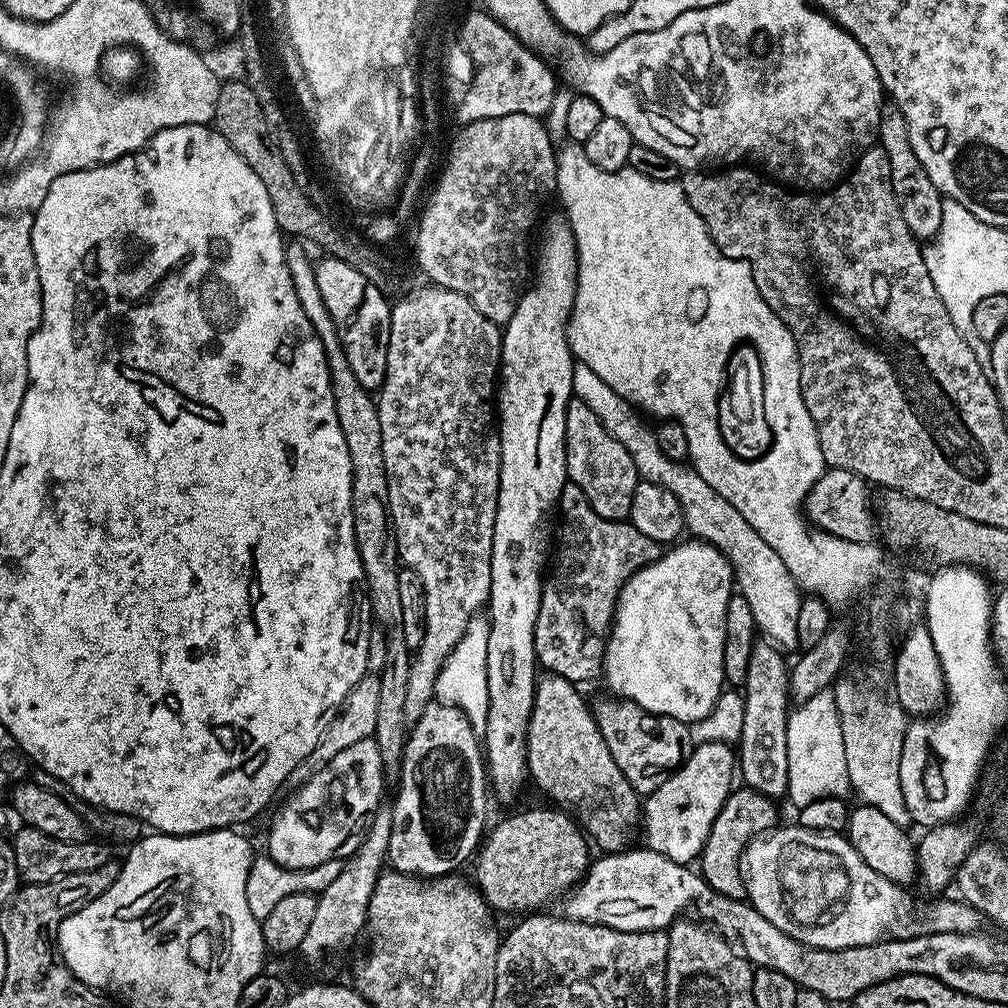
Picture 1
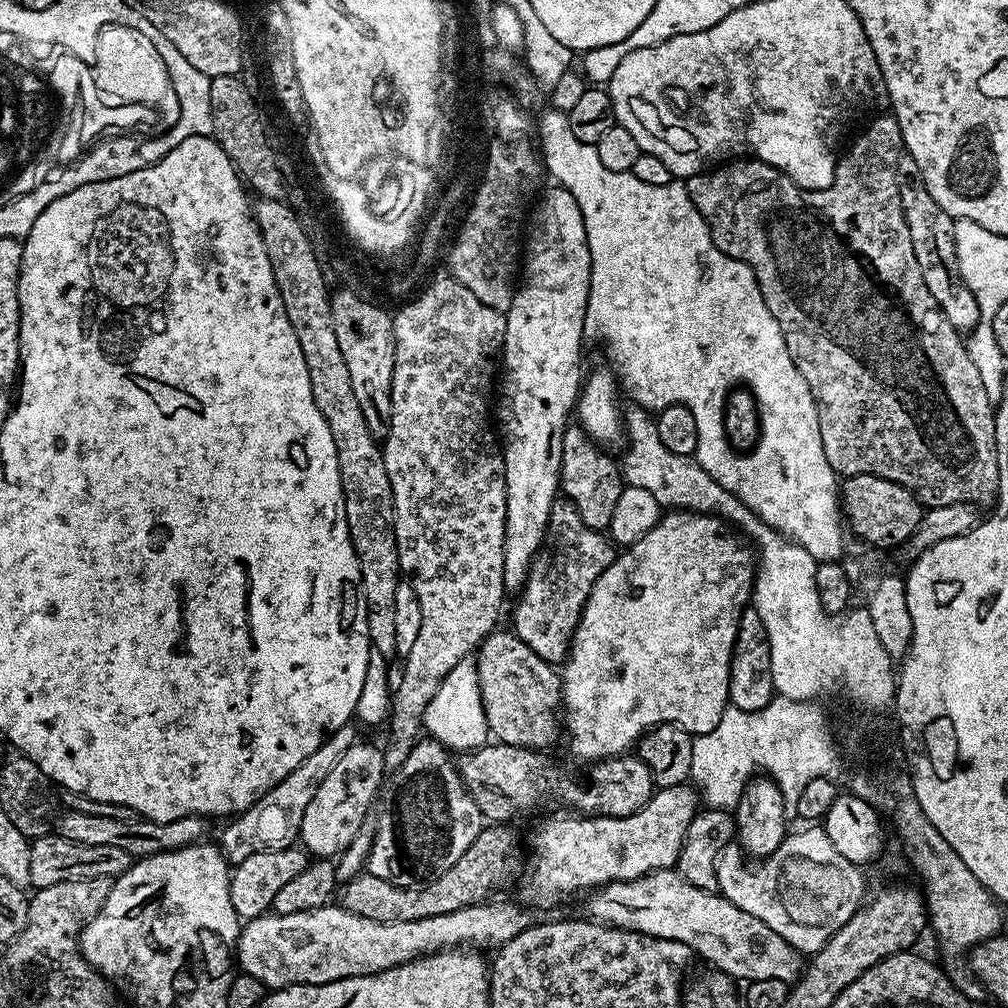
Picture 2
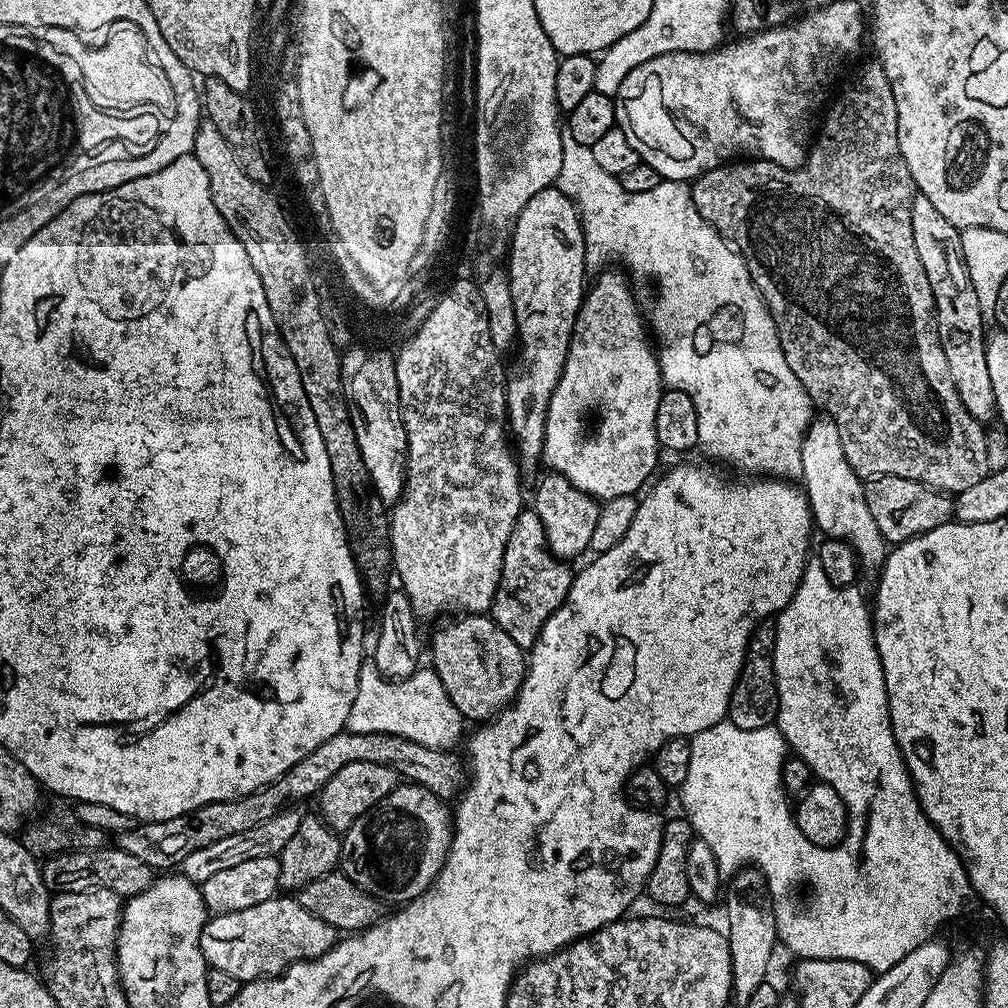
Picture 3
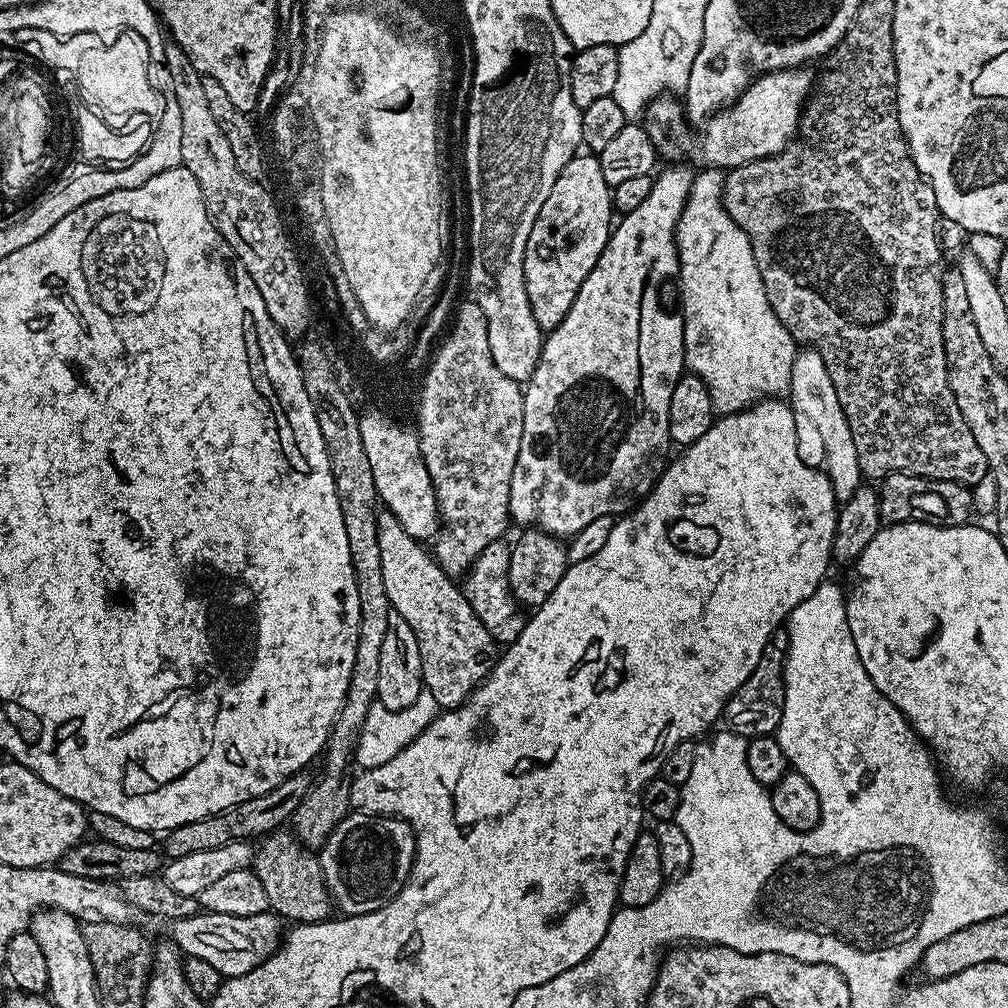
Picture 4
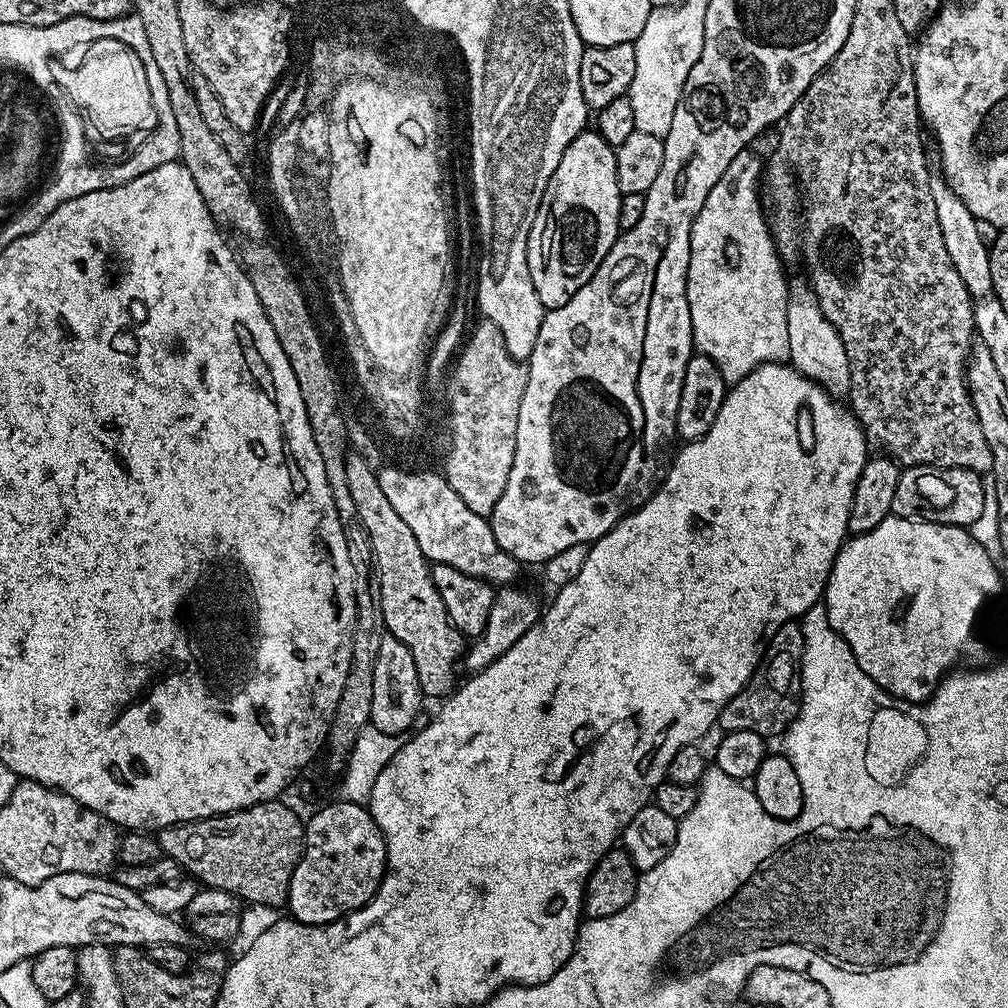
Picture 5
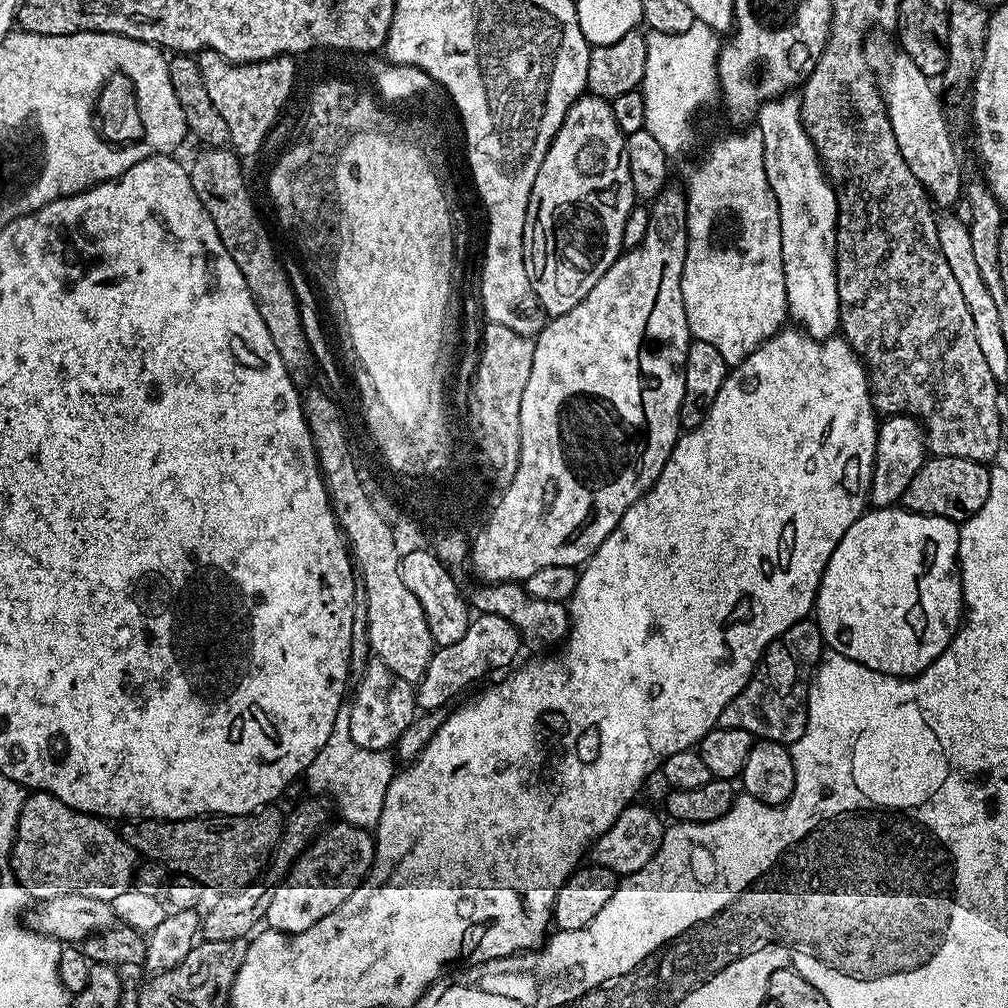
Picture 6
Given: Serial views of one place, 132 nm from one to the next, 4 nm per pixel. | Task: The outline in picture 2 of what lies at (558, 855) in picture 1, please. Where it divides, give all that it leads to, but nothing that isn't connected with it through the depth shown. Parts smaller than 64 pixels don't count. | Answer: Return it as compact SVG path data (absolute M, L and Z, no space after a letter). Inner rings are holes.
M492 822L481 828L478 838L470 842L470 850L466 850L466 854L462 854L462 858L450 866L450 870L426 884L410 888L394 886L382 878L371 876L365 870L353 880L343 881L338 892L338 904L347 912L382 923L413 922L415 919L450 914L479 904L496 894L491 892L514 883L520 872L520 840L515 830L508 827L512 826L504 822Z

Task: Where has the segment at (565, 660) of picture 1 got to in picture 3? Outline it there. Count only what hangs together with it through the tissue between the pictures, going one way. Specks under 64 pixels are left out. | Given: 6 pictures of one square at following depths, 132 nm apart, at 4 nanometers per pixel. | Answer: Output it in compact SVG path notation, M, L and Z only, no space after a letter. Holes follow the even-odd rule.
M535 510L521 511L514 530L506 542L502 570L490 615L518 646L531 649L540 636L542 626L562 606L572 585L573 569L548 551L544 542L544 527Z

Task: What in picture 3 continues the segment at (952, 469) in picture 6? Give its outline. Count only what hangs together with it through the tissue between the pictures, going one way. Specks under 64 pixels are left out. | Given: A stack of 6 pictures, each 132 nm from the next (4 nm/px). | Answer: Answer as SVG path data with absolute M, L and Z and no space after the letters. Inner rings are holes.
M878 476L867 481L866 506L870 506L870 514L874 514L874 522L878 522L878 530L889 545L905 544L915 536L926 534L938 526L949 523L954 516L954 500L951 495L928 488L922 482L914 482L910 478L897 476Z

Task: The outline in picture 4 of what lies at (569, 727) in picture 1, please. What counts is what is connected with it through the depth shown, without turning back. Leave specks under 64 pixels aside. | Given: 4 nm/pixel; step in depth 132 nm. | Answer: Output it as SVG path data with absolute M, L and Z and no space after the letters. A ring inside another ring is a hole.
M386 510L376 513L378 522L378 554L382 554L382 582L386 582L386 598L392 603L392 611L398 613L406 622L410 622L410 630L418 638L418 650L422 654L422 678L427 692L434 694L437 709L451 710L462 704L465 698L483 684L492 670L492 665L498 659L498 645L492 636L482 626L478 614L465 598L461 585L448 573L442 571L436 562L436 557L428 552L421 541L416 540Z

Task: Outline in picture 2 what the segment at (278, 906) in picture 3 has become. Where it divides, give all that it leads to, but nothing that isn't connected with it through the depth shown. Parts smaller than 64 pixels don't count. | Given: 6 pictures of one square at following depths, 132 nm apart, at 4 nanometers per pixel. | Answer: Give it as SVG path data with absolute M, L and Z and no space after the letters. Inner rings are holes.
M495 900L413 922L375 922L347 912L339 904L327 904L297 914L267 912L241 927L234 946L236 962L245 975L258 978L265 989L275 990L291 985L325 985L342 978L373 976L446 948L471 946L496 950L522 934L522 930L532 927L534 917L508 900Z

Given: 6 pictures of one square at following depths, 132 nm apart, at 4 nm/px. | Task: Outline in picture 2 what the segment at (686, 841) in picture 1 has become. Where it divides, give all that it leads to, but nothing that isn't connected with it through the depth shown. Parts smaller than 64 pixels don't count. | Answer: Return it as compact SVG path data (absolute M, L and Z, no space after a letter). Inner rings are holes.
M689 783L675 784L674 787L657 789L642 810L623 818L613 816L586 816L583 814L564 814L553 820L544 820L532 836L532 873L528 884L532 892L544 904L576 896L583 888L595 890L615 880L636 880L649 871L650 866L668 866L682 850L688 823L700 808L697 789Z

